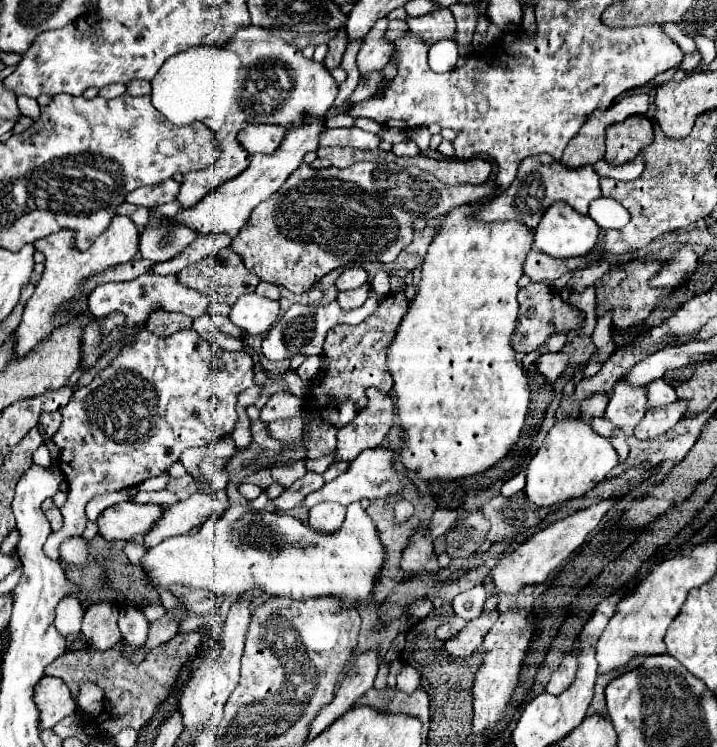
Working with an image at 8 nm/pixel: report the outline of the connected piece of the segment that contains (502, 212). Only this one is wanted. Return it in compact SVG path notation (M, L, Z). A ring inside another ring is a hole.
M538 154L538 156L528 156L526 160L520 162L518 174L508 190L498 194L492 202L488 202L480 212L478 220L518 220L524 222L528 228L536 228L542 214L550 204L556 200L566 200L574 210L580 214L588 212L588 206L592 200L600 198L600 182L594 166L586 168L566 168L562 162L556 162L550 154Z

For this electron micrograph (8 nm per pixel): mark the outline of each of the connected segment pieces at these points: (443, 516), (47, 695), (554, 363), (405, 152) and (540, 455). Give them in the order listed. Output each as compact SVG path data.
M438 508L430 520L430 536L438 538L446 534L458 520L458 508Z
M42 676L36 684L36 704L40 708L40 730L54 728L60 720L76 712L76 700L64 680L54 676Z
M556 352L556 354L542 354L536 362L538 366L538 372L544 374L550 382L556 382L556 378L564 372L566 364L568 364L568 358L570 354L568 352Z
M404 140L400 144L394 144L392 146L392 152L396 156L418 156L420 154L420 148L412 140Z
M582 418L558 420L526 468L524 492L536 506L552 506L586 494L604 480L616 464L618 454L614 446L604 436L598 436L590 424Z

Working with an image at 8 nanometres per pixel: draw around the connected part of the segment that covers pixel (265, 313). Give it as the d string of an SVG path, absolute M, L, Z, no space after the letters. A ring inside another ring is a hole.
M252 292L236 300L230 312L230 320L236 326L240 326L244 332L258 336L258 334L266 334L272 328L278 314L280 314L278 300L266 300L256 292Z

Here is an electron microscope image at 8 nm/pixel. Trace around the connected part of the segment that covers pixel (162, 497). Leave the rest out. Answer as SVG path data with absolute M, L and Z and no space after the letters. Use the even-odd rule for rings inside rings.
M160 490L160 492L138 492L132 502L138 502L138 504L158 504L162 508L168 508L172 504L178 502L176 494L168 492L168 490Z

